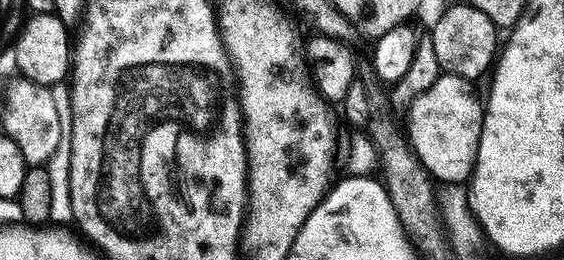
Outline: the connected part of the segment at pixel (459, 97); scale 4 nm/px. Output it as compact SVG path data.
M442 73L438 75L435 85L431 85L431 89L419 93L419 97L415 97L407 108L407 114L409 114L409 127L407 125L409 144L418 160L438 184L464 184L473 173L483 118L483 107L479 99L477 103L473 87L474 84L470 80Z

